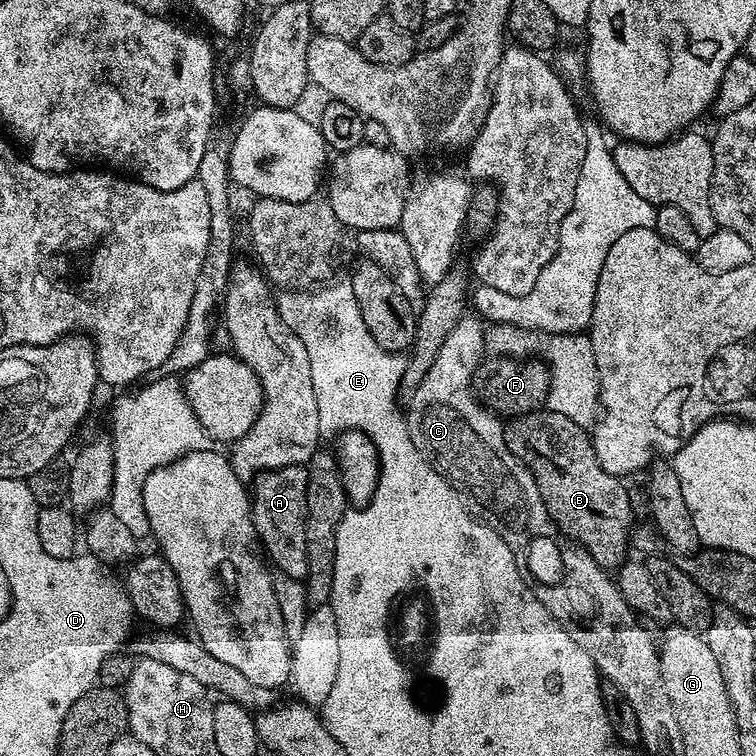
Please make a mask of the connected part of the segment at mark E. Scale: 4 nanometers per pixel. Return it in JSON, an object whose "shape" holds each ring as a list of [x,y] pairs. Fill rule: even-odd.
{"shape":[[[340,278],[317,287],[316,300],[311,300],[308,294],[301,294],[296,290],[284,290],[279,293],[280,296],[275,297],[275,303],[285,326],[302,340],[309,355],[321,433],[339,434],[355,430],[364,432],[375,442],[378,438],[378,426],[385,419],[383,408],[388,392],[384,387],[387,386],[388,379],[392,379],[392,382],[399,381],[404,372],[405,357],[399,352],[388,352],[374,340],[359,313],[354,292],[351,288],[344,288],[347,281]]]}

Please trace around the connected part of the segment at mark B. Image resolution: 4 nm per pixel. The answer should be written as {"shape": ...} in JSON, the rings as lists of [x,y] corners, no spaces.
{"shape":[[[543,408],[507,419],[503,440],[512,455],[521,457],[524,464],[534,468],[550,516],[560,520],[570,538],[583,544],[601,568],[612,570],[622,566],[628,556],[626,550],[630,548],[632,504],[623,486],[625,483],[596,465],[589,431],[572,418]]]}

